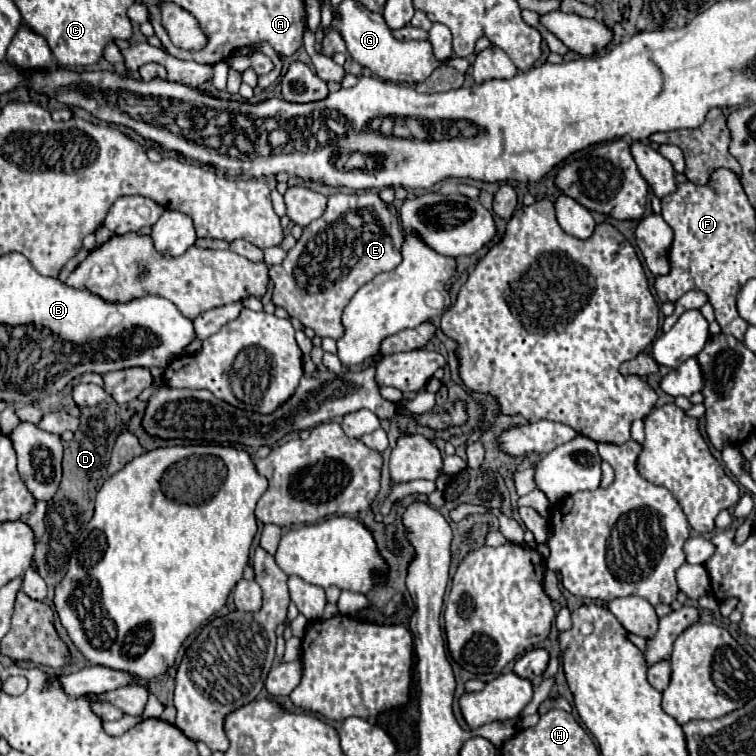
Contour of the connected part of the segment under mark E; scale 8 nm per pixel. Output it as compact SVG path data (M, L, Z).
M334 194L328 198L326 212L304 228L284 262L270 266L270 278L274 280L272 300L292 318L312 328L316 336L338 340L342 336L342 308L376 274L394 270L402 262L402 242L398 212L392 204L382 202L378 194Z

